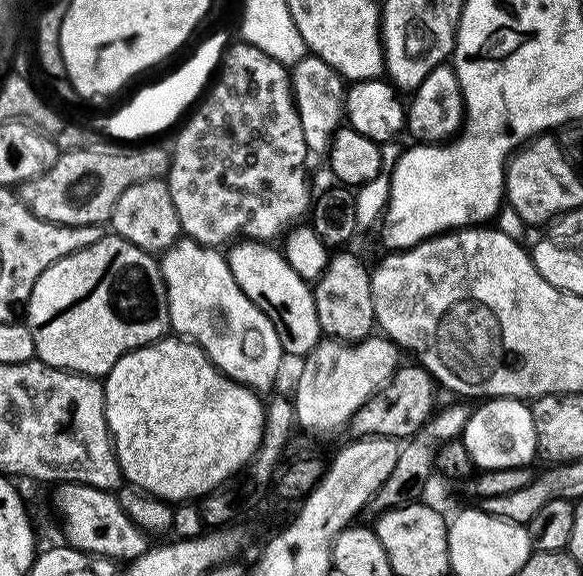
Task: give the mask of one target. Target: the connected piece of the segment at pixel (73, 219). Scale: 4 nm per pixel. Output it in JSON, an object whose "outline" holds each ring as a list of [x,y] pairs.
{"outline":[[[101,144],[94,147],[80,147],[78,149],[67,149],[65,152],[59,153],[56,164],[52,164],[52,168],[48,168],[46,172],[40,176],[36,176],[32,180],[21,183],[17,187],[16,193],[18,198],[24,205],[29,208],[33,214],[40,216],[40,220],[48,220],[52,224],[60,224],[61,226],[102,226],[109,223],[112,216],[112,208],[116,208],[116,200],[120,200],[120,196],[124,196],[124,192],[128,188],[132,188],[132,184],[140,184],[144,180],[152,180],[153,178],[162,178],[170,169],[170,160],[172,157],[171,151],[166,150],[162,146],[146,146],[150,144],[138,144],[133,148],[126,148],[130,150],[109,150],[109,145]]]}

